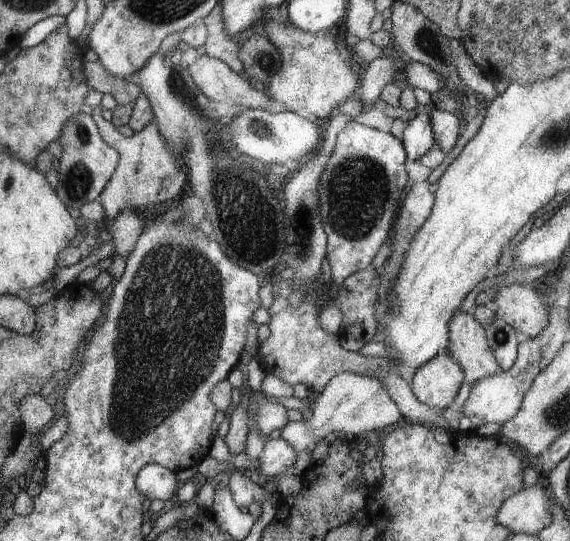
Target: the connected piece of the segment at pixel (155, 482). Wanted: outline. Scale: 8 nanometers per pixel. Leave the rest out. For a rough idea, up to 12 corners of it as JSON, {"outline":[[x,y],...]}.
{"outline":[[155,463],[135,478],[145,497],[174,499],[175,472]]}

